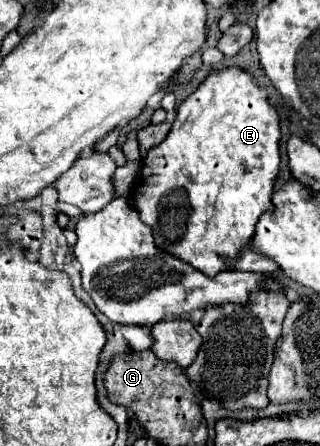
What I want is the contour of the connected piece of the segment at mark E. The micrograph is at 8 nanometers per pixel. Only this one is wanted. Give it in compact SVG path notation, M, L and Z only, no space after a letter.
M240 68L216 70L216 72L212 72L212 74L200 84L200 88L198 88L192 96L188 96L188 98L180 104L178 116L176 116L176 120L174 120L174 124L172 124L170 134L164 138L164 142L160 142L158 146L154 146L154 148L148 150L148 154L144 156L140 174L138 174L138 178L136 178L136 182L134 182L132 190L130 190L128 200L130 200L132 208L140 214L140 220L152 228L154 244L156 244L162 252L166 252L166 254L170 254L170 256L174 256L174 258L178 258L178 260L182 260L182 262L194 266L196 270L200 270L202 274L206 274L206 276L212 278L212 276L216 276L218 272L232 270L228 260L236 260L236 258L242 254L242 250L250 244L250 240L252 240L252 236L254 236L254 232L256 232L256 222L258 222L258 218L260 218L264 212L270 212L270 210L274 208L274 204L272 204L272 192L274 192L274 182L276 182L276 178L278 178L278 168L280 168L278 142L280 142L280 120L278 120L276 110L268 104L266 92L250 78L250 74L246 74L246 72L240 70Z

